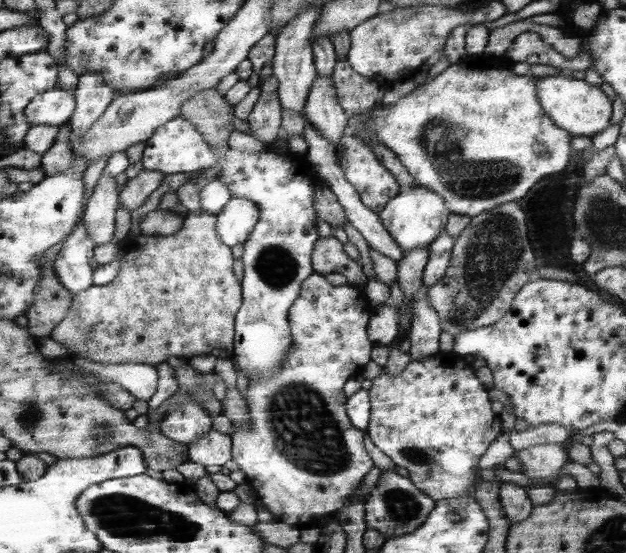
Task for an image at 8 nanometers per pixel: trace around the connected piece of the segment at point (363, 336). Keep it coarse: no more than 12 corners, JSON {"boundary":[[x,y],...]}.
{"boundary":[[315,273],[281,372],[249,382],[233,461],[274,520],[343,508],[373,470],[345,382],[364,291]]}

